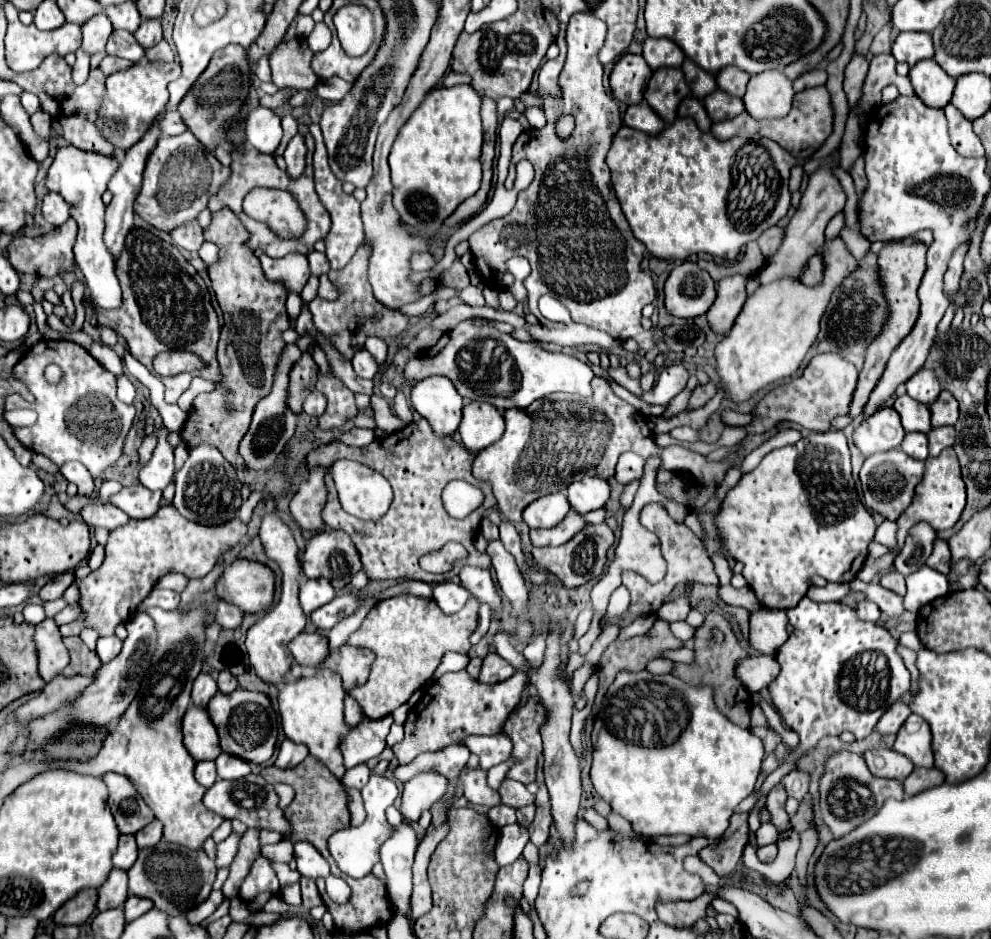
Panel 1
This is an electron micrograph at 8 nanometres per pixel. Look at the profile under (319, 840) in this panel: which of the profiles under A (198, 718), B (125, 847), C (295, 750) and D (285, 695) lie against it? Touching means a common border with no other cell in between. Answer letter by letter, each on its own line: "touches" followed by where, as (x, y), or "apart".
A: apart
B: apart
C: touches (291, 767)
D: touches (325, 765)

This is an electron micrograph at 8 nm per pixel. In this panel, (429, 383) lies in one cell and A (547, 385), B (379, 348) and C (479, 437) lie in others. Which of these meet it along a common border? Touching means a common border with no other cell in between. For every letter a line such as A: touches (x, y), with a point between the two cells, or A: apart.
A: touches (448, 379)
B: apart
C: touches (461, 416)

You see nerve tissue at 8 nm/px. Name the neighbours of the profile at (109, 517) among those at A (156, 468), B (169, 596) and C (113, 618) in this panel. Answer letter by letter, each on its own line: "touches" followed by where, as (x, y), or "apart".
A: apart
B: apart
C: touches (121, 525)

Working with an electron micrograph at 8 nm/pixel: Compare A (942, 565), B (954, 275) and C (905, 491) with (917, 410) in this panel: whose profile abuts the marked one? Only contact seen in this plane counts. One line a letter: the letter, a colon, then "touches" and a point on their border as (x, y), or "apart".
A: apart
B: apart
C: apart

